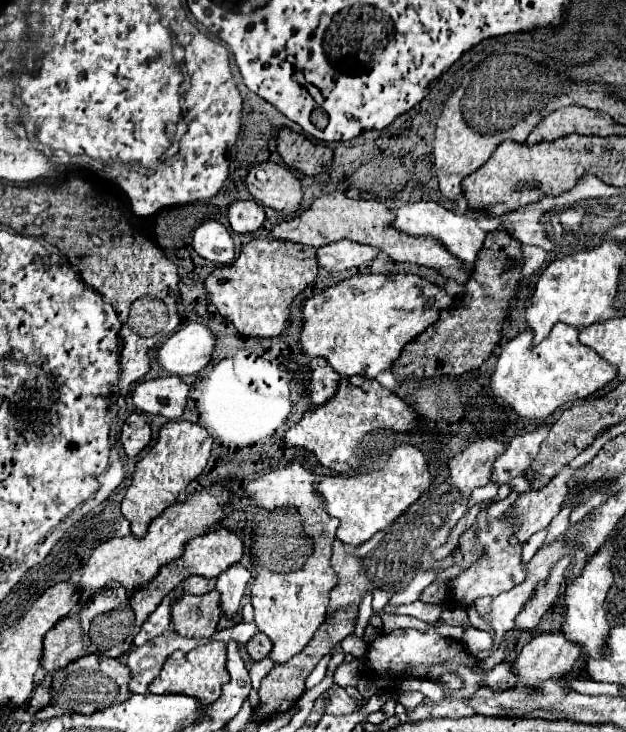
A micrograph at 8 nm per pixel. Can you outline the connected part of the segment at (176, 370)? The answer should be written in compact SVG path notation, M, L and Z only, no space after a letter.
M187 323L157 351L157 363L171 375L193 375L211 361L215 339L203 323Z

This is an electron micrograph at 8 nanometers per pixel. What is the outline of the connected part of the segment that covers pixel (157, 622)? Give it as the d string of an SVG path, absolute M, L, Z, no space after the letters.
M181 587L175 589L173 593L169 593L167 597L163 597L163 601L159 603L159 607L149 615L149 619L143 623L141 631L137 633L135 645L143 645L143 643L147 643L149 639L153 639L153 637L163 635L165 631L169 631L169 627L171 627L169 607L171 607L171 601L173 601L175 597L179 597L179 595L183 595L183 589L181 589Z

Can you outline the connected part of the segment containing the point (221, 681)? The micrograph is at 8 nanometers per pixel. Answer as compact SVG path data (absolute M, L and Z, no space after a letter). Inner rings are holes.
M213 639L205 645L195 647L189 653L175 651L173 655L167 657L159 677L153 679L153 683L149 683L149 693L183 693L183 695L201 699L203 705L211 705L221 695L221 687L229 681L229 671L225 667L225 661L227 661L225 655L227 655L225 643L213 641Z

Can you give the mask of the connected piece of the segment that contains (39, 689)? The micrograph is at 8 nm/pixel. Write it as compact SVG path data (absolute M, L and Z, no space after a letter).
M45 675L45 679L41 681L41 685L35 687L35 693L33 693L33 697L29 699L29 705L27 705L27 709L25 709L29 715L37 713L41 707L45 707L45 705L49 703L49 699L51 699L49 685L51 685L51 675Z

